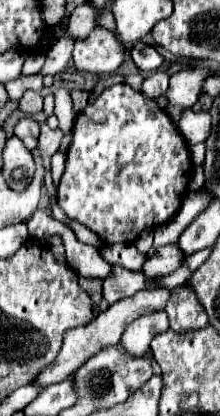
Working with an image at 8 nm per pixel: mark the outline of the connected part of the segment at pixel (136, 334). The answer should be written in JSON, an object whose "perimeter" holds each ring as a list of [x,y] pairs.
{"perimeter":[[[158,310],[130,322],[120,342],[130,350],[130,354],[144,354],[144,350],[150,350],[152,338],[164,330],[168,330],[168,314],[166,310]]]}

